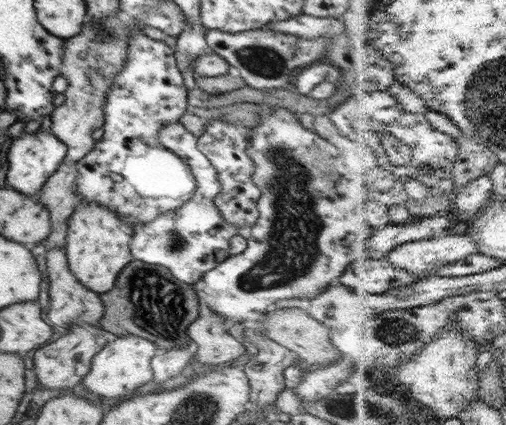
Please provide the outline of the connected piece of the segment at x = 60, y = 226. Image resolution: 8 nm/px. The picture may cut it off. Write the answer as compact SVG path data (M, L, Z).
M63 161L57 171L45 181L38 194L41 205L49 211L51 221L51 234L43 243L48 251L64 248L66 244L67 219L79 203L75 197L75 178L78 175L77 162Z

